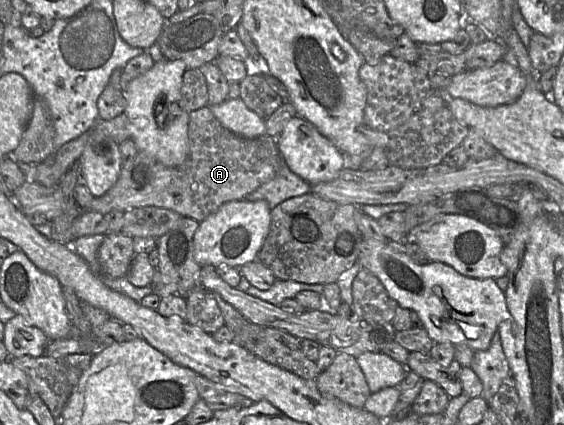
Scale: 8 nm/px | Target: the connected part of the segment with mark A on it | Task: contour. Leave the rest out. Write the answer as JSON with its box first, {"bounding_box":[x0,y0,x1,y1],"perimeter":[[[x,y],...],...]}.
{"bounding_box":[88,106,281,222],"perimeter":[[[209,106],[189,113],[188,139],[189,155],[179,167],[166,167],[138,152],[131,163],[122,165],[116,184],[103,196],[95,197],[88,210],[105,215],[112,210],[156,206],[201,222],[223,204],[242,200],[272,180],[281,164],[276,138],[239,136],[225,128]]]}

